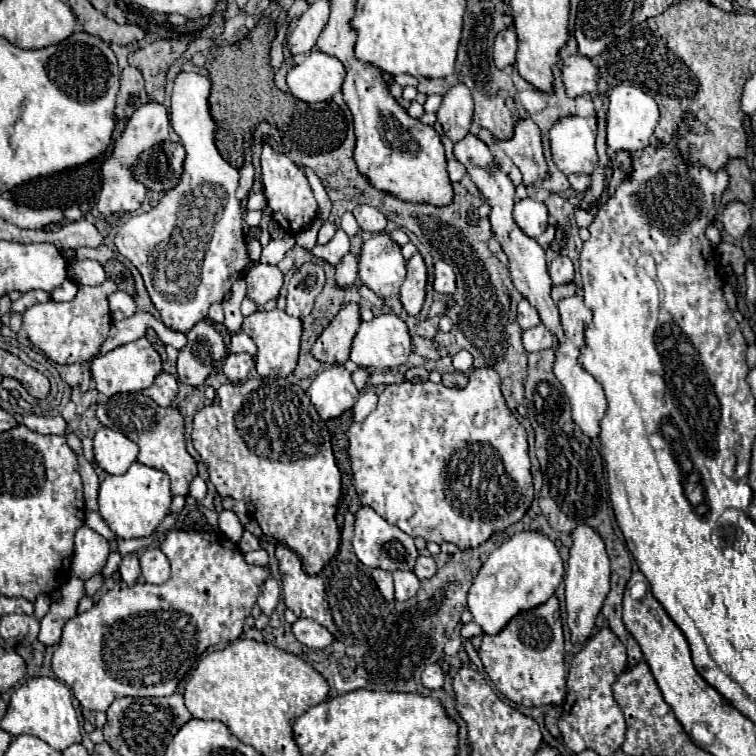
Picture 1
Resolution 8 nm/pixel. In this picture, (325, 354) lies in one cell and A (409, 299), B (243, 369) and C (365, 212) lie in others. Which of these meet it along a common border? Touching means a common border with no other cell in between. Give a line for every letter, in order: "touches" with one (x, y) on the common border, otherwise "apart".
A: apart
B: apart
C: apart

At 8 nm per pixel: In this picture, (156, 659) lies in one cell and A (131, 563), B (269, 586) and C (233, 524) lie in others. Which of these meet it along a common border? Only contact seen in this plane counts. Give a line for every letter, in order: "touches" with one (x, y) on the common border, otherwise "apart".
A: touches (131, 584)
B: touches (260, 587)
C: touches (227, 536)

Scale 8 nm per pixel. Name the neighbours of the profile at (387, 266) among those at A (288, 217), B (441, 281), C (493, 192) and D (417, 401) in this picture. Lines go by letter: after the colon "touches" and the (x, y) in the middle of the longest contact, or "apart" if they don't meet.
A: apart
B: apart
C: apart
D: apart

